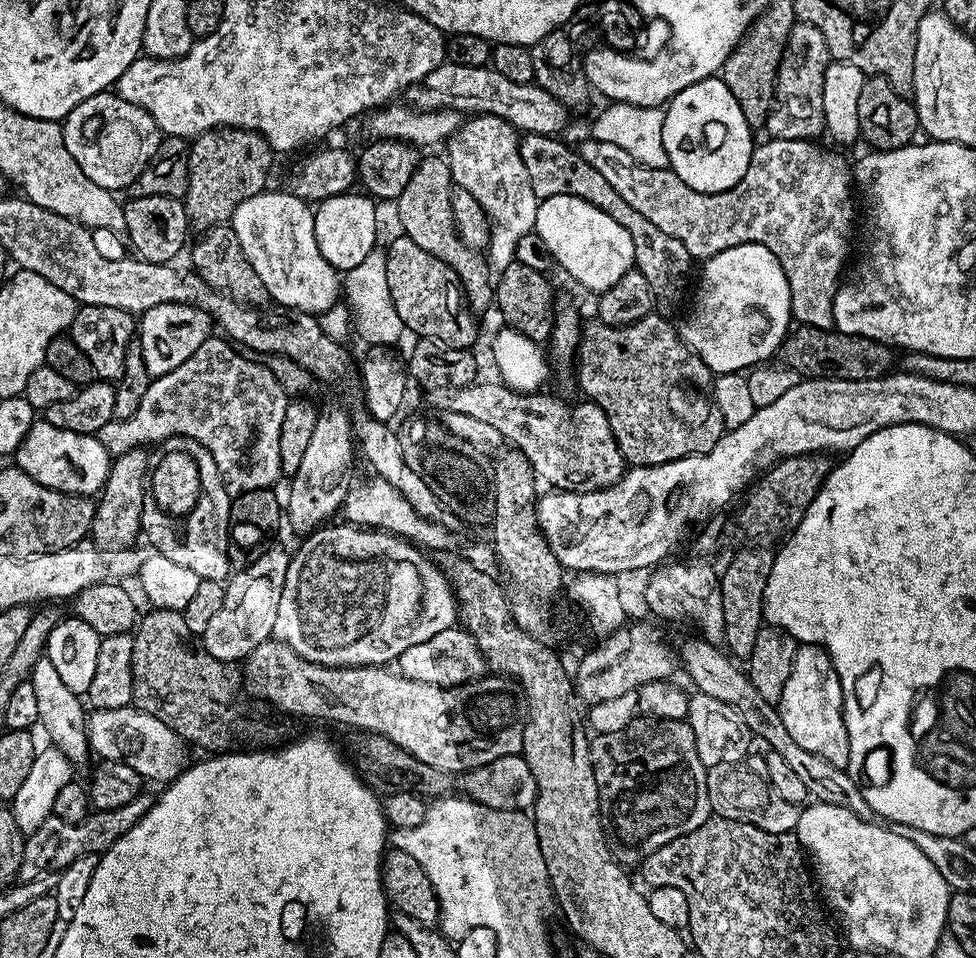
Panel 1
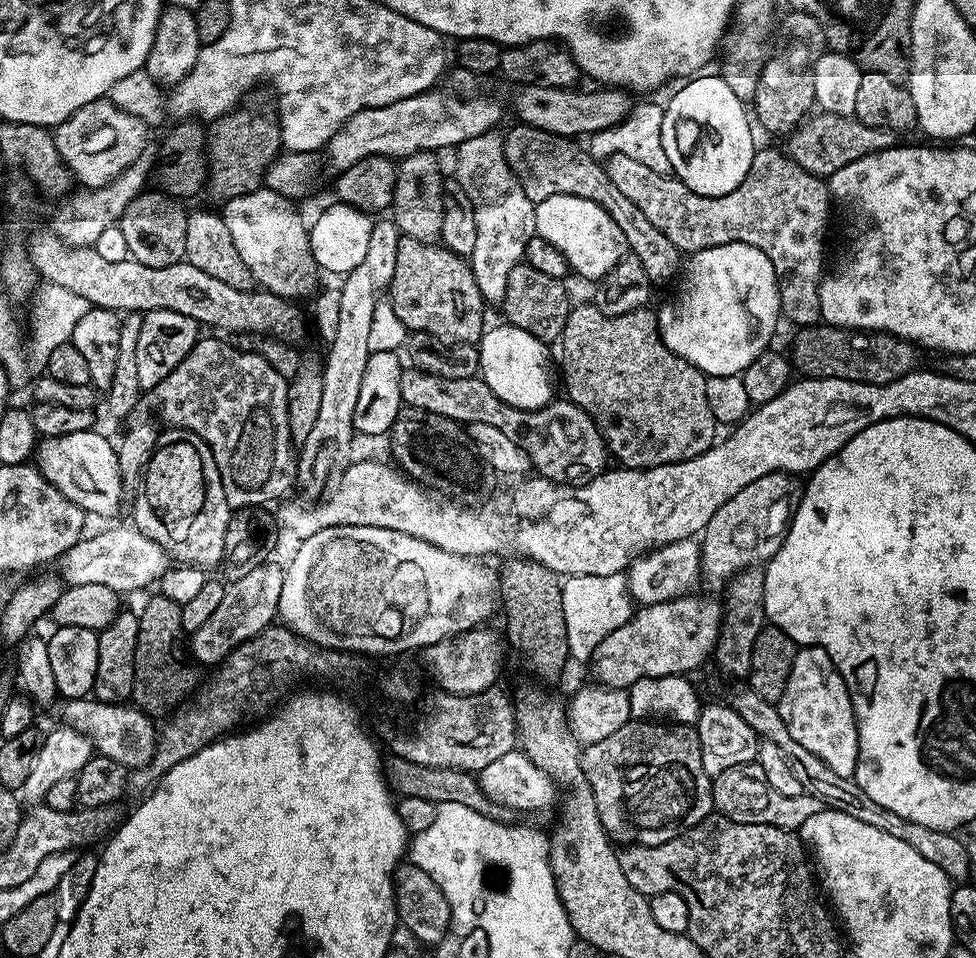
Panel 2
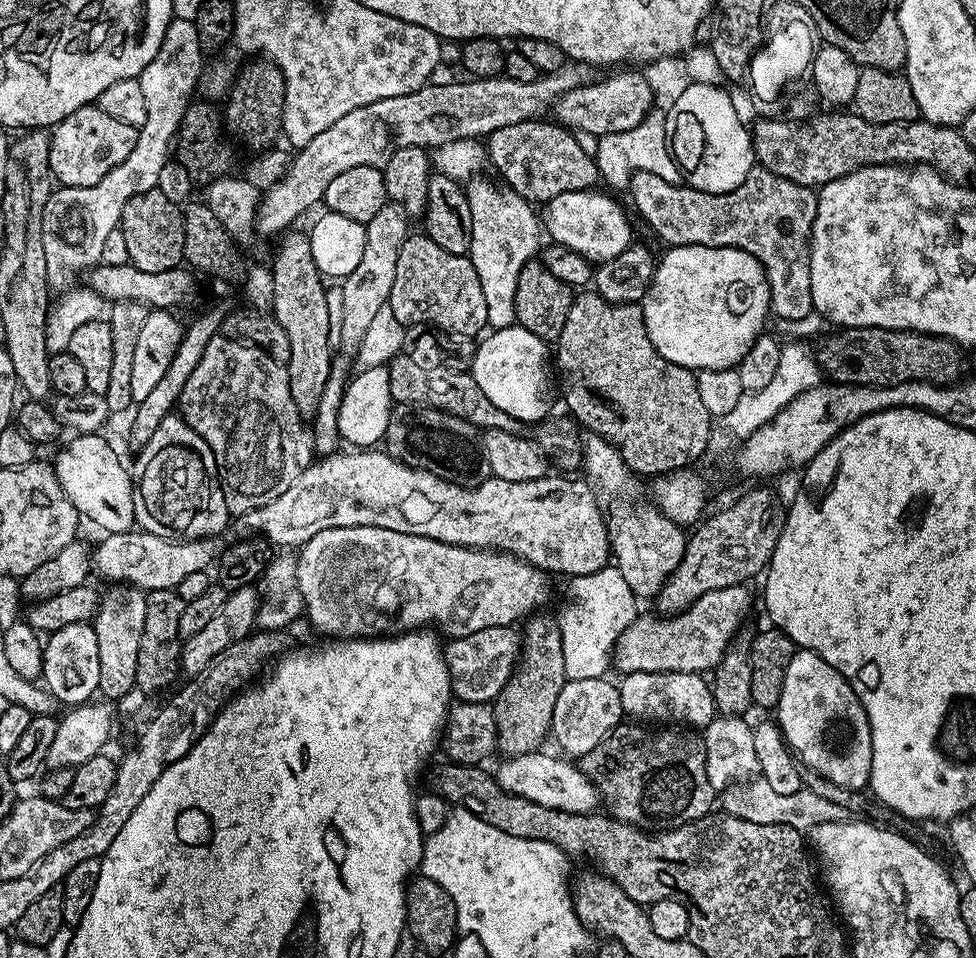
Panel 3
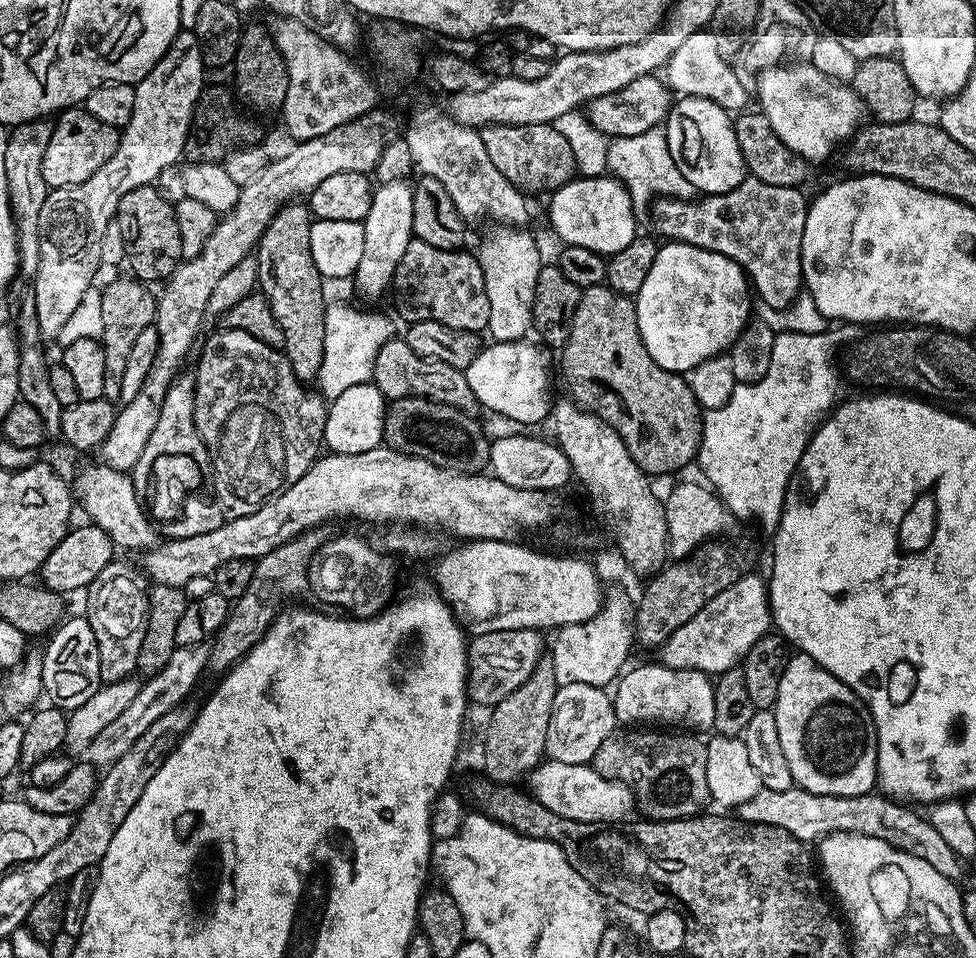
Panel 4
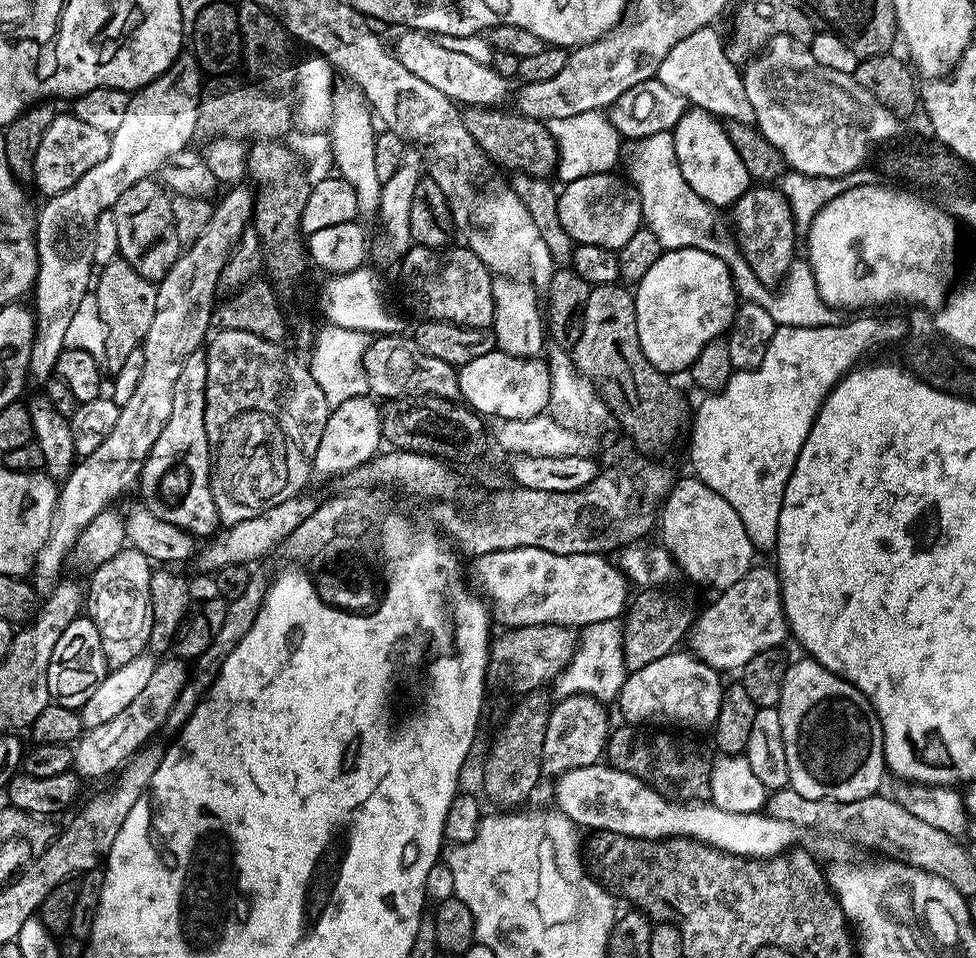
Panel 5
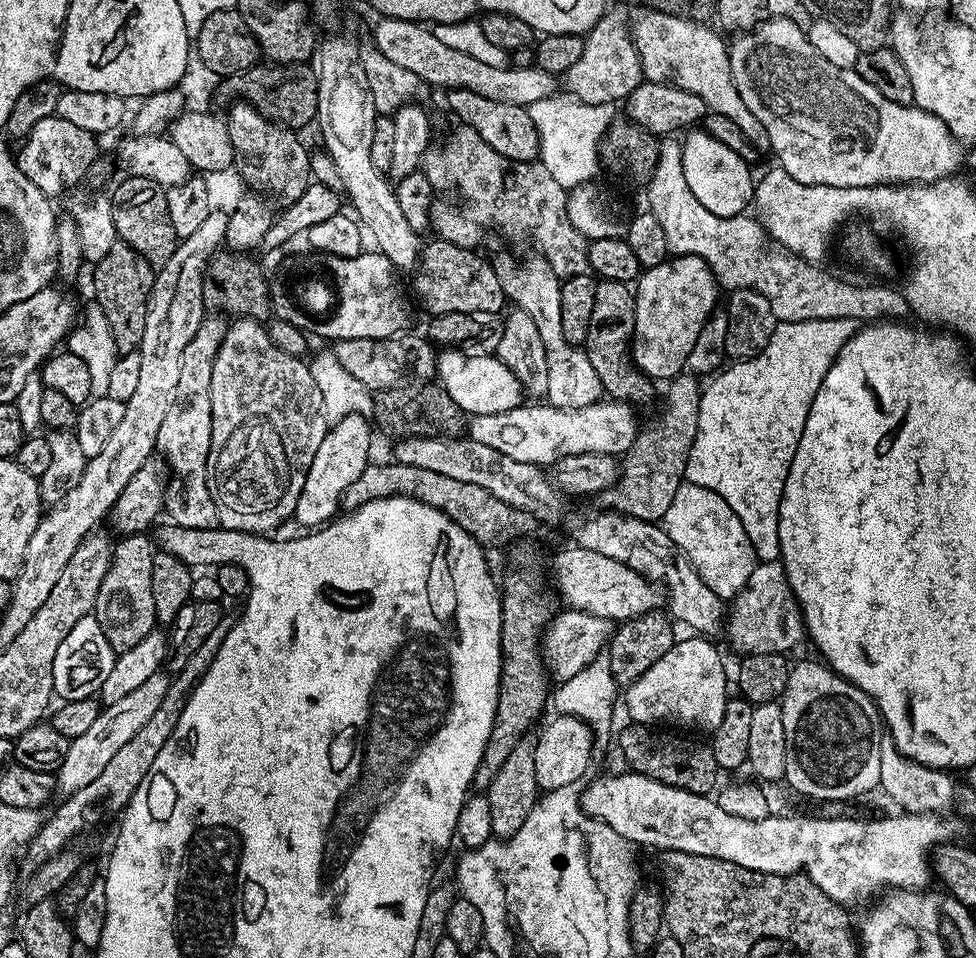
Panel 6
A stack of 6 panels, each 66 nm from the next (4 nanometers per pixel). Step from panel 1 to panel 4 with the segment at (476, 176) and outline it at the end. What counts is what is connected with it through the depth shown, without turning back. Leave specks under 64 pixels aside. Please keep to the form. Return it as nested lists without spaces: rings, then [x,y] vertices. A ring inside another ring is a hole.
[[[496,226],[482,242],[480,250],[476,252],[479,264],[482,266],[483,281],[486,287],[486,298],[489,299],[490,313],[487,333],[493,341],[516,341],[525,339],[533,329],[533,300],[537,286],[537,274],[542,267],[540,252],[527,229],[514,226]]]

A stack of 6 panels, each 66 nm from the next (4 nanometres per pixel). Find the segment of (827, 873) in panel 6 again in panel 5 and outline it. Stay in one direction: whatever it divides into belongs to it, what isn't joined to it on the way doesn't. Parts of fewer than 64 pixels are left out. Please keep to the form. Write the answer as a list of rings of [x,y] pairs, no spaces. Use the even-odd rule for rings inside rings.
[[[597,762],[590,766],[582,766],[578,770],[563,772],[555,777],[555,807],[576,823],[577,829],[593,828],[593,833],[613,832],[619,836],[633,836],[643,840],[669,840],[671,836],[685,836],[688,840],[701,840],[712,848],[729,852],[735,856],[750,856],[753,860],[767,860],[770,856],[779,856],[793,847],[798,830],[790,822],[782,822],[778,818],[764,812],[750,814],[730,814],[730,810],[722,810],[710,802],[681,802],[668,800],[660,792],[655,792],[648,784],[642,783],[634,774],[626,774],[613,768],[607,762]]]

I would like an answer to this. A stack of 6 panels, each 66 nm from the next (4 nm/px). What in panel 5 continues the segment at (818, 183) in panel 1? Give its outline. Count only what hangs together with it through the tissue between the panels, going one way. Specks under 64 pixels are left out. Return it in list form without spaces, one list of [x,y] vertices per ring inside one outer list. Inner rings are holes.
[[[752,186],[742,198],[731,205],[732,224],[736,227],[735,239],[744,253],[746,262],[763,284],[776,286],[788,273],[789,266],[797,259],[796,231],[798,225],[792,218],[792,211],[780,189],[776,186]],[[740,239],[740,240],[739,240]]]

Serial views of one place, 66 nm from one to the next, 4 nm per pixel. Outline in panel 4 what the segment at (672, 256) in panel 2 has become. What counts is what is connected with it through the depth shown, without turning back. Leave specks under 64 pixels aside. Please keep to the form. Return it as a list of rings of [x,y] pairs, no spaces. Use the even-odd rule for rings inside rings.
[[[491,124],[479,129],[482,146],[490,154],[490,162],[502,170],[502,174],[514,187],[525,194],[545,192],[551,194],[577,175],[577,166],[570,143],[555,129],[554,124],[510,126]]]

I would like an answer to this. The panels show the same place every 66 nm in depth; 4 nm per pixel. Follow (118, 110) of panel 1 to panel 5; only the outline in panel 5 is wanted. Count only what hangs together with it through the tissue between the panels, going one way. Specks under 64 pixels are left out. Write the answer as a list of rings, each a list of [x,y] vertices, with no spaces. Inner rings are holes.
[[[58,114],[47,127],[32,163],[31,179],[36,180],[36,188],[41,192],[41,197],[57,196],[74,186],[74,182],[78,182],[86,170],[94,170],[94,166],[98,166],[98,162],[110,154],[111,141],[111,135],[106,130],[97,130],[77,116]]]

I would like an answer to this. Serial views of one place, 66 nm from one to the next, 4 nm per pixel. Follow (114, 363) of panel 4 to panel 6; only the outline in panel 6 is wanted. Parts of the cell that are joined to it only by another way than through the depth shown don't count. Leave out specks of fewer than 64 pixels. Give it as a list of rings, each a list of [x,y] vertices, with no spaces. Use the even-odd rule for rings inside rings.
[[[119,242],[110,246],[106,258],[95,264],[93,272],[96,272],[92,276],[92,284],[96,287],[94,300],[102,314],[106,314],[106,322],[110,322],[110,334],[114,334],[117,353],[137,351],[142,342],[142,333],[146,330],[148,299],[152,293],[152,283],[156,281],[156,272],[146,258],[142,258],[142,254]]]

